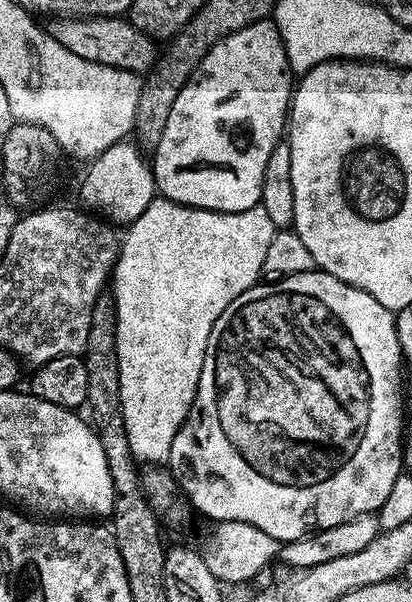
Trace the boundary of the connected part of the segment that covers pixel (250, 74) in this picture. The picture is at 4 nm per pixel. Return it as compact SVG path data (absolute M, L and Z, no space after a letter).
M274 19L258 20L217 41L187 79L181 94L177 94L173 110L169 110L165 134L161 134L161 142L153 153L158 195L164 200L210 212L240 212L256 207L269 154L284 139L289 124L292 95L293 73Z

